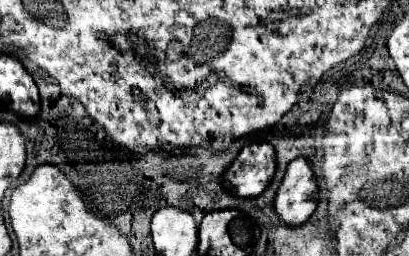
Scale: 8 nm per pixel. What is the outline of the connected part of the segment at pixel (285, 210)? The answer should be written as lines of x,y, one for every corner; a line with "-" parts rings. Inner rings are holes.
305,157
289,163
285,177
277,189
273,209
287,225
305,223
317,207
317,183
313,169

